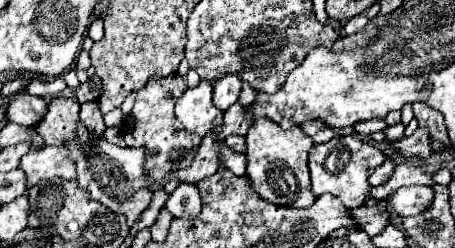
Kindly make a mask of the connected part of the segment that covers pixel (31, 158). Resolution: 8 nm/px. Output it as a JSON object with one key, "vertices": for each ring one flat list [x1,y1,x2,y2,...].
{"vertices":[[64,145,28,151,20,161,20,169,26,173,26,189,52,177,72,181,76,177,74,161,70,161,66,155,68,155,68,149]]}

